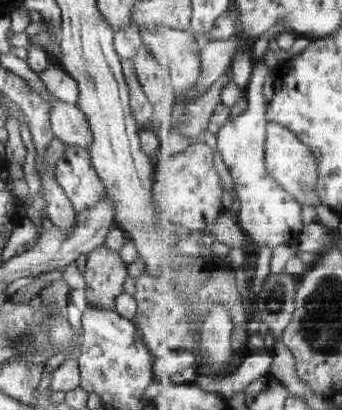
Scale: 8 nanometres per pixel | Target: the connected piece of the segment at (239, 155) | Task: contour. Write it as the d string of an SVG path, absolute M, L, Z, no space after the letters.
M255 64L246 88L246 95L250 99L250 107L244 113L226 121L226 126L220 133L216 133L217 149L220 151L224 163L231 173L234 190L240 201L240 210L236 213L238 222L251 234L259 247L290 244L297 246L303 240L307 218L302 212L303 203L290 190L286 189L271 173L267 162L267 149L270 141L269 113L271 102L266 95L266 81L268 69L263 64Z

